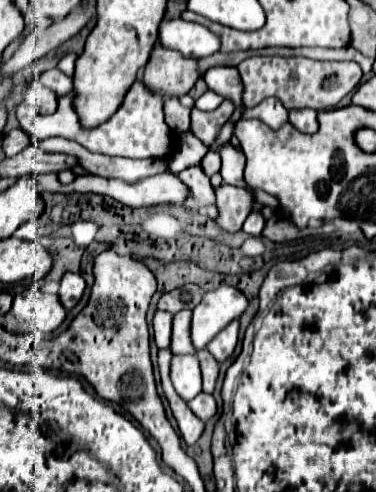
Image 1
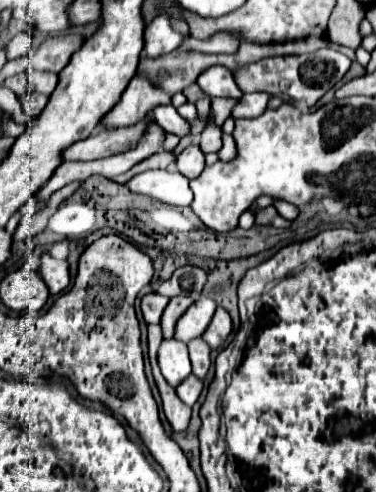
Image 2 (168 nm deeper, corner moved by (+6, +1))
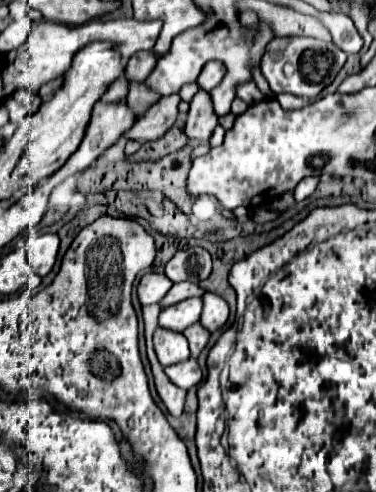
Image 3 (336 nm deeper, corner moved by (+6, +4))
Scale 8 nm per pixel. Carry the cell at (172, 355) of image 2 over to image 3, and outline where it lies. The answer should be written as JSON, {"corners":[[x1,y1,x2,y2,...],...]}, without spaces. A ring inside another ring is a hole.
{"corners":[[158,328,154,332,154,350,162,366,170,366,174,362,184,362,190,358,190,348,182,332]]}

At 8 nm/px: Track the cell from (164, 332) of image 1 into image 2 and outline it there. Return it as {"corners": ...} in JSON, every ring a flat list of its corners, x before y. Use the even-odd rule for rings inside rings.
{"corners":[[150,293,150,295,144,295,142,297,142,315,144,315,144,321,146,323,152,323,152,325,158,325,160,323,160,317,164,313,168,305,168,297,162,297,162,295,156,295,156,293]]}

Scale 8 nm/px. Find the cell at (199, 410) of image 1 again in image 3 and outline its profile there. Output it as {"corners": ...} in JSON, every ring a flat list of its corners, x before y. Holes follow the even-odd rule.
{"corners":[[188,358,188,360,172,364,172,366,166,366,164,372,182,390,188,390,188,388,196,386,200,382,200,378,202,378,200,366,198,366,198,362,194,358]]}

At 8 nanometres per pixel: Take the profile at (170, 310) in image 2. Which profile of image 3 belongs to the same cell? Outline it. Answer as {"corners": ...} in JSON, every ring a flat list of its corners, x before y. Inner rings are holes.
{"corners":[[180,282,180,284,174,284,168,294,160,300,160,306,170,306,174,302,180,302,180,300,186,300,186,298,192,298,192,296,202,296,206,290,200,288,198,284,194,282]]}

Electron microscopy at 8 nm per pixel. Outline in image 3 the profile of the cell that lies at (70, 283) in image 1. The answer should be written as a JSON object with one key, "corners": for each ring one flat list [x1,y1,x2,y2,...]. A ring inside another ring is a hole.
{"corners":[[40,234,40,236,30,236,26,240,26,252,28,252,28,262,32,266,32,270,38,276,46,276,54,262,56,262,56,254,58,254,58,234]]}

